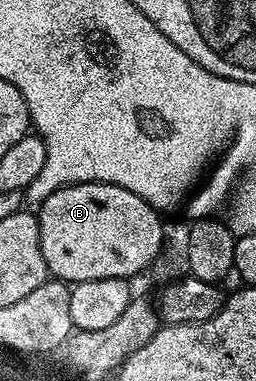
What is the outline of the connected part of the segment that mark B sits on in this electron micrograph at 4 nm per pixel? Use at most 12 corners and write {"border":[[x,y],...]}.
{"border":[[113,184],[38,206],[42,258],[69,285],[147,273],[165,221]]}

